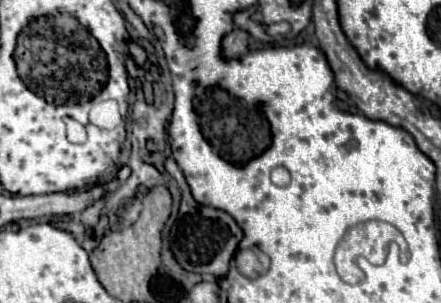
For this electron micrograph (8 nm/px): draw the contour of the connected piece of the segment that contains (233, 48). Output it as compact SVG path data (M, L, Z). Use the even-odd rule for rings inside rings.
M234 27L222 39L222 57L224 59L238 59L248 51L246 47L248 47L248 33Z

